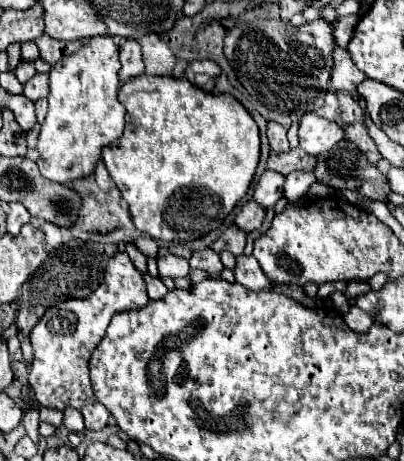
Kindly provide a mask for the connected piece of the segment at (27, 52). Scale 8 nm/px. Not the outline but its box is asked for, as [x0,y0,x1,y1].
[20,42,38,62]

